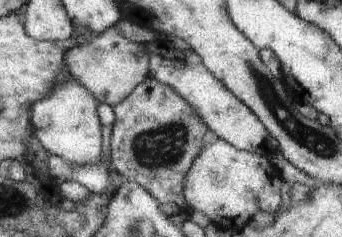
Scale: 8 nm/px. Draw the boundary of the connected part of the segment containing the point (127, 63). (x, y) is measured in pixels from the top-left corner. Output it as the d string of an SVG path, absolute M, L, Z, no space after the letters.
M117 23L104 33L99 33L93 40L86 40L85 44L69 49L65 55L65 62L70 74L78 79L99 103L111 106L127 98L150 74L150 60L146 48L142 44L129 42L117 30Z

